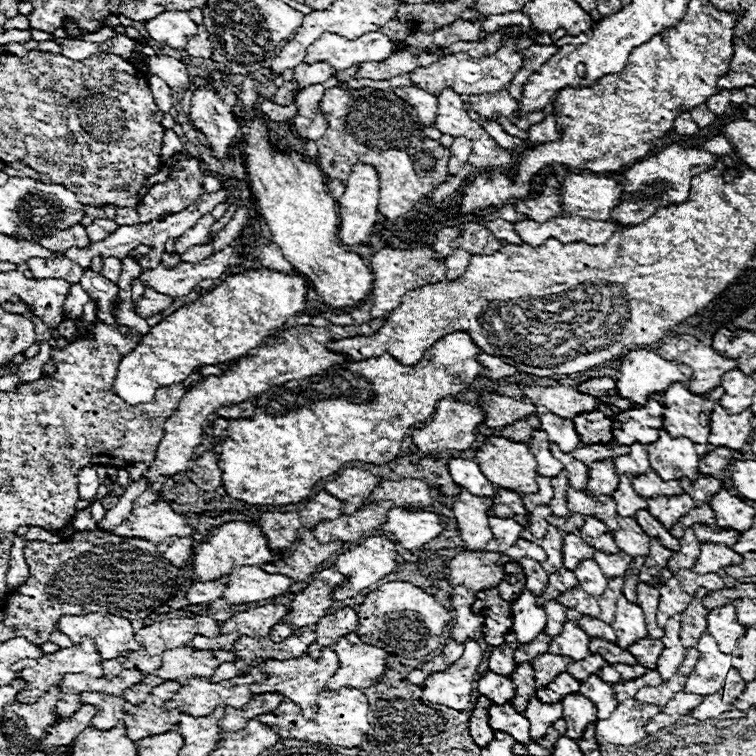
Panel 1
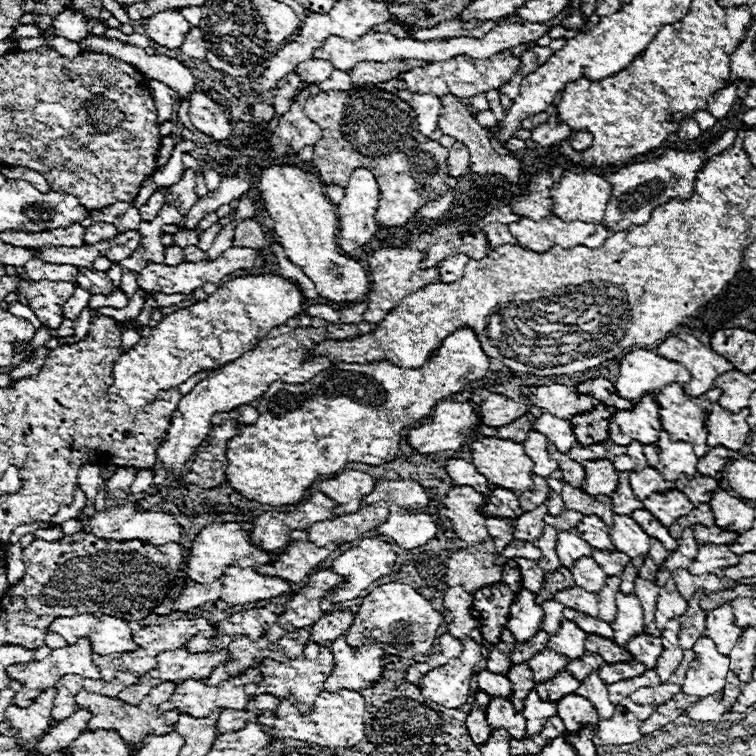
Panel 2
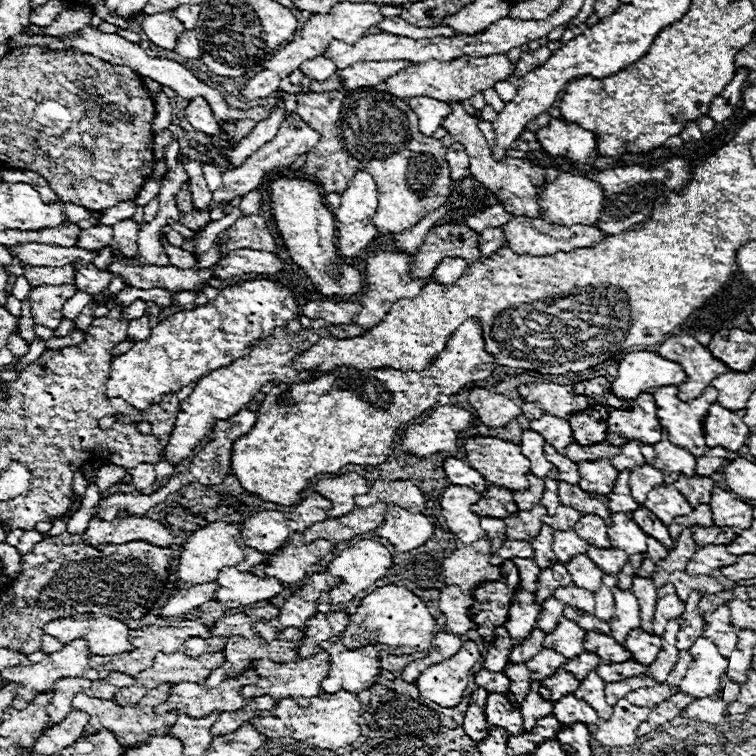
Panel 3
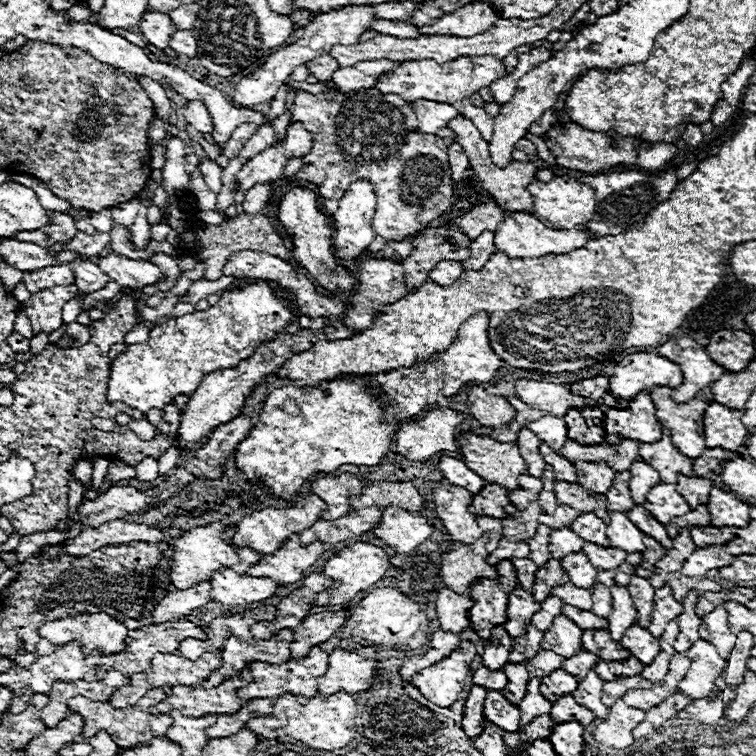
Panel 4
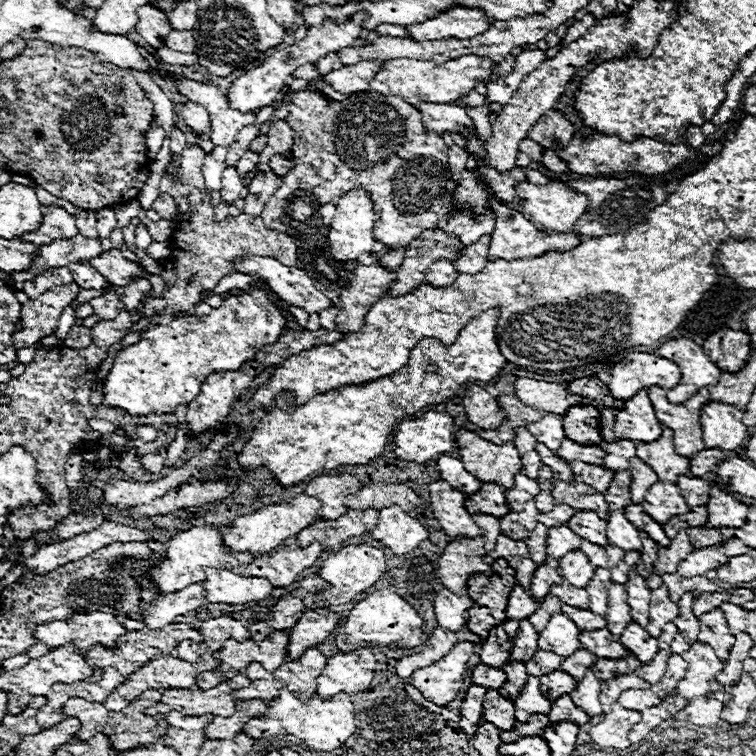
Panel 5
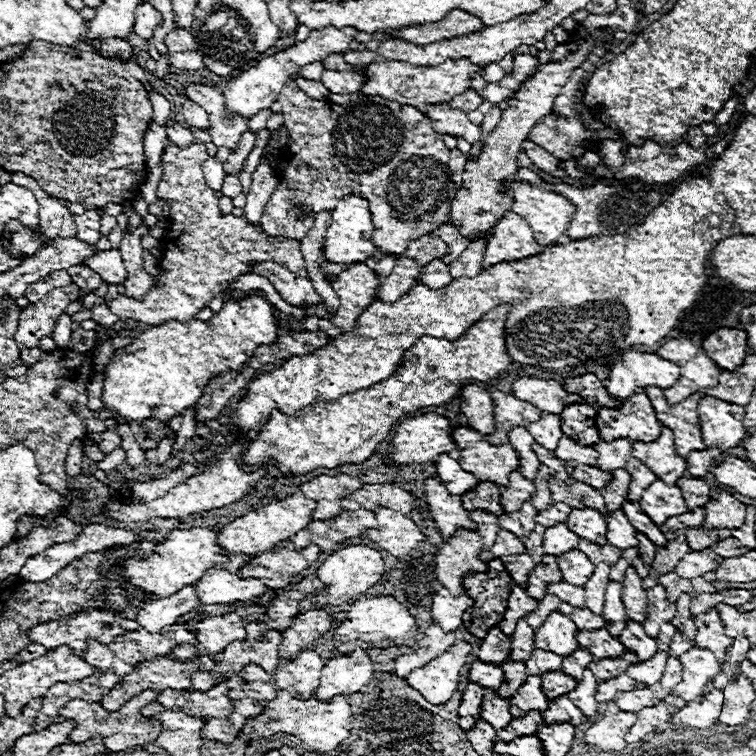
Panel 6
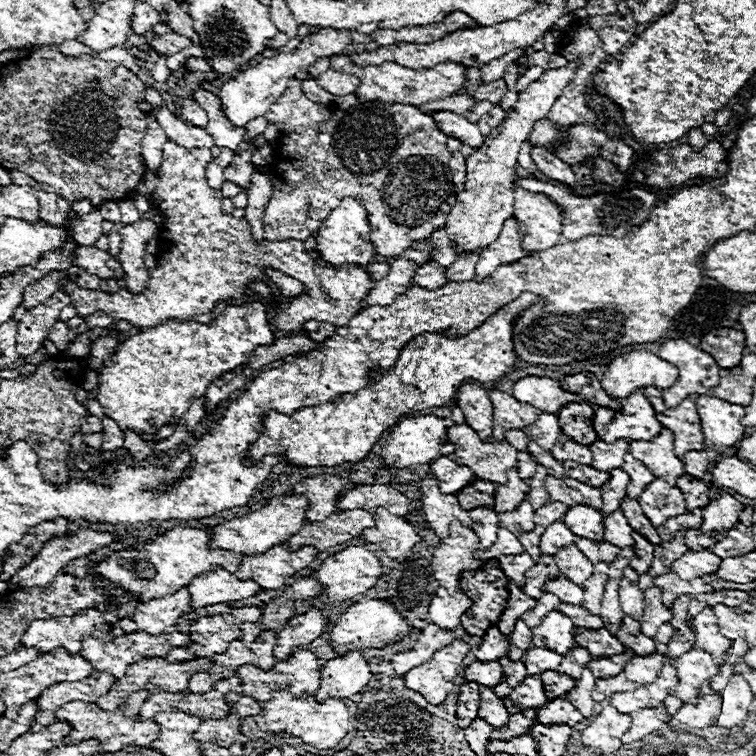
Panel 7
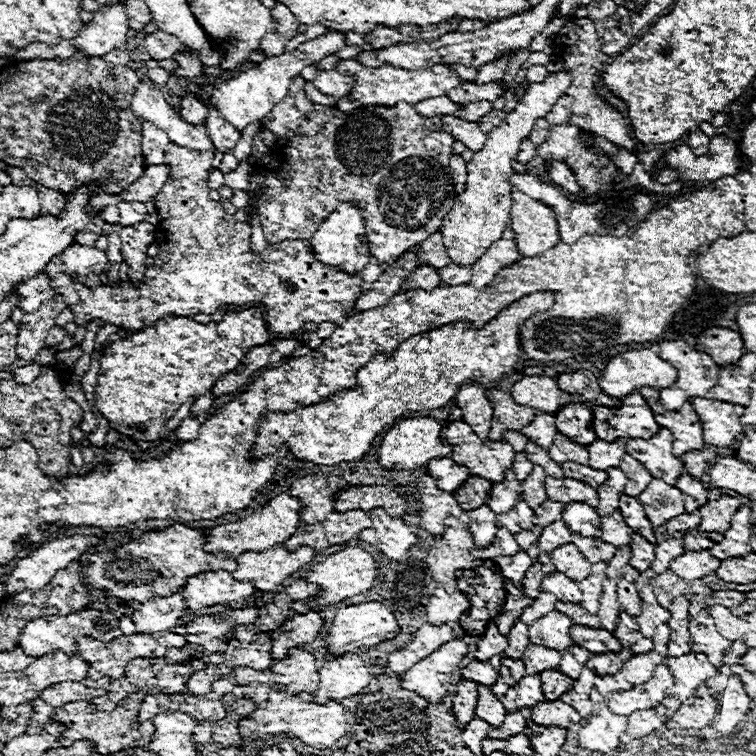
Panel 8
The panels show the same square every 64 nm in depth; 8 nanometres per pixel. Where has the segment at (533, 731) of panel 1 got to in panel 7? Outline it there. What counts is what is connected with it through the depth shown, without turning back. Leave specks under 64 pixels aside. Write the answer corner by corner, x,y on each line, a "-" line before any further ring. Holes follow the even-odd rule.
526,676
506,698
504,704
510,714
524,712
528,708
540,708
546,704
546,694
542,692
540,676

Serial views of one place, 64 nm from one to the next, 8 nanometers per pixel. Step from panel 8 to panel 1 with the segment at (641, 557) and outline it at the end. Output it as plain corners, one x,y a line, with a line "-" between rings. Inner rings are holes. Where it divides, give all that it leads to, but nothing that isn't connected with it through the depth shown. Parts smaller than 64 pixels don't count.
652,540
652,544
650,544
650,554
648,554
660,568
664,568
666,566
666,560
672,556
672,550
668,550
668,548
664,548
658,540

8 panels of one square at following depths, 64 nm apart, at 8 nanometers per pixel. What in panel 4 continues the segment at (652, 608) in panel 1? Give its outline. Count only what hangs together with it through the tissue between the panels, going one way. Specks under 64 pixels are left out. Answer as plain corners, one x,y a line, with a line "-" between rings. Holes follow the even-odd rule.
632,574
630,584
628,584
628,592
630,592
634,608
638,612
636,624
642,624
642,628
648,628
650,620
652,620
650,612
654,606
654,588
650,586
650,582
646,578

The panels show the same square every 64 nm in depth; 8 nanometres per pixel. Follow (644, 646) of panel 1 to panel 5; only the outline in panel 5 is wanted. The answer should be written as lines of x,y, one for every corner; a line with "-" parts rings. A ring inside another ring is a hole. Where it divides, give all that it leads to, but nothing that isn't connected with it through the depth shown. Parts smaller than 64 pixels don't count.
630,622
620,636
620,644
626,644
626,648
640,660
640,662
650,662
654,654
658,652
658,640
652,638
640,624

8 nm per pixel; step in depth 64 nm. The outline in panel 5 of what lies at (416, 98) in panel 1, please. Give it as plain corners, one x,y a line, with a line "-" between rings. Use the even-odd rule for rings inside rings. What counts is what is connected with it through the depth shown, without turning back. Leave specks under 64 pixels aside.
420,104
418,110
422,112
422,122
432,132
462,132
470,134
474,132
472,120
466,116
466,110
454,104

